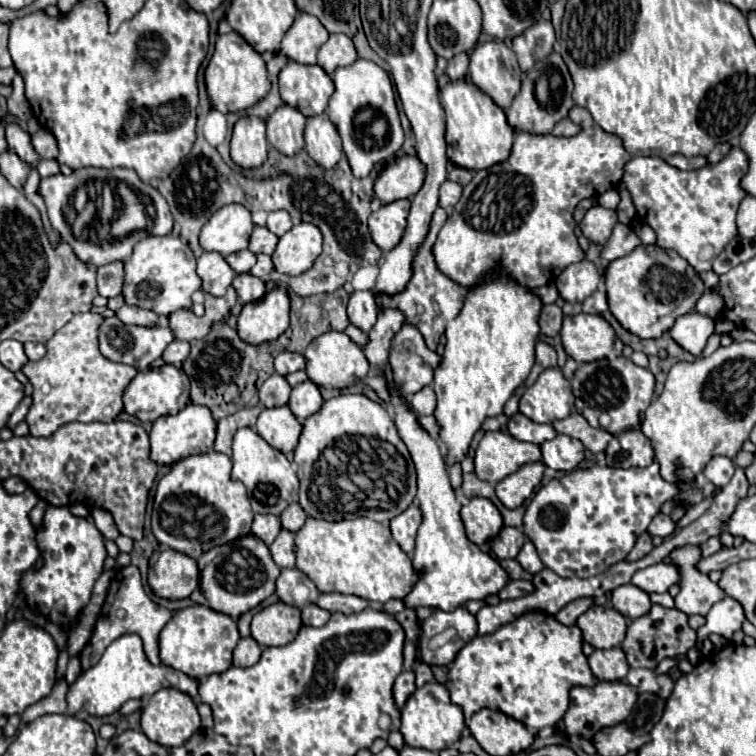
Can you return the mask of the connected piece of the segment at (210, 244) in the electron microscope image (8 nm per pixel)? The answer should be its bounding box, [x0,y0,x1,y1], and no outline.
[199,203,253,257]

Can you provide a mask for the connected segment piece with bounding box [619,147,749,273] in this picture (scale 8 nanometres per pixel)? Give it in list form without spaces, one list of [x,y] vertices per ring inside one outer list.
[[[733,147],[719,163],[697,171],[681,171],[661,157],[633,157],[623,167],[619,185],[629,191],[637,215],[655,231],[657,245],[677,251],[697,273],[701,273],[711,271],[713,259],[723,251],[729,239],[737,235],[735,215],[745,197],[739,183],[747,167],[749,159],[739,147]]]

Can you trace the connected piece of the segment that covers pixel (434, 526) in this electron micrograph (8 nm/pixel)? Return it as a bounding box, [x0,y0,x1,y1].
[389,383,511,611]

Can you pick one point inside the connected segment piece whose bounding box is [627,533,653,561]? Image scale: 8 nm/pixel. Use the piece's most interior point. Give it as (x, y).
(644, 544)

